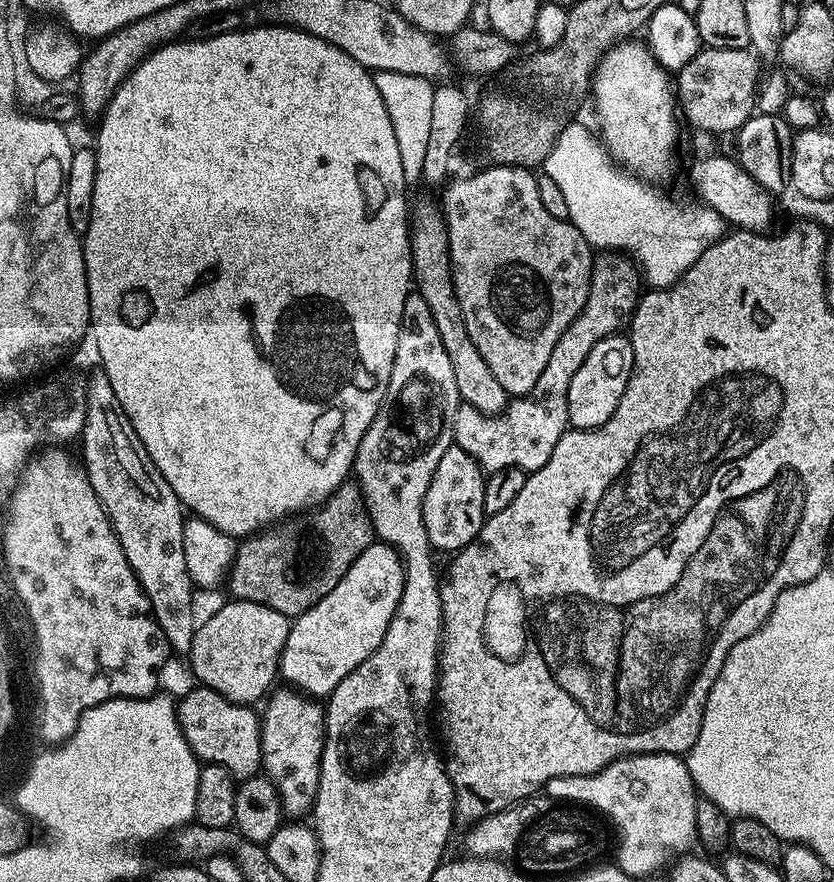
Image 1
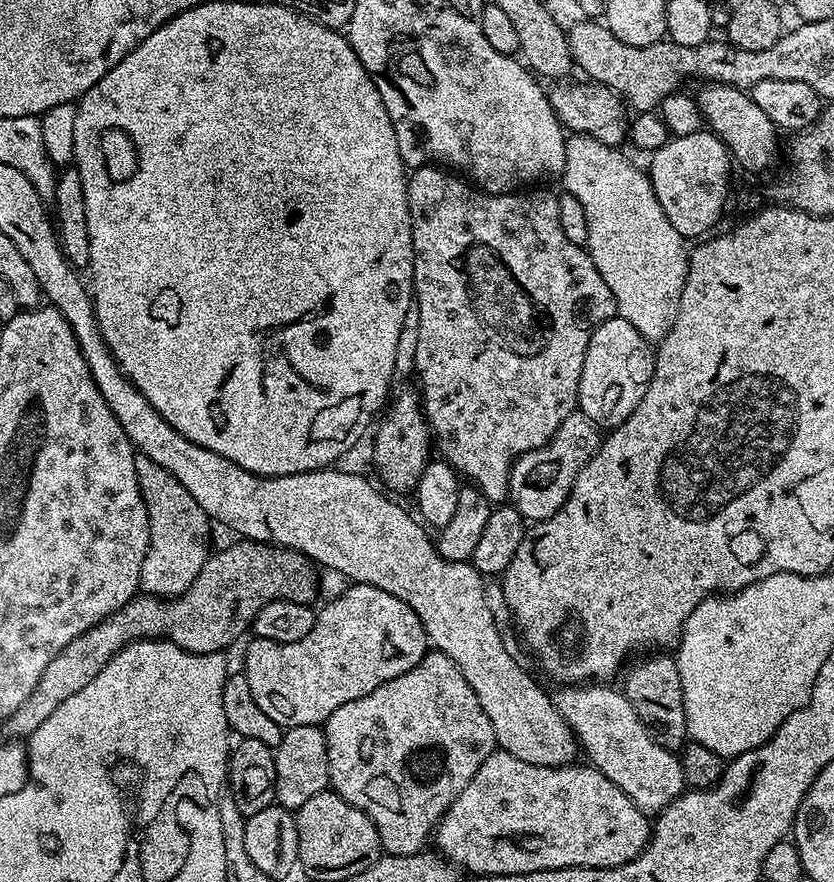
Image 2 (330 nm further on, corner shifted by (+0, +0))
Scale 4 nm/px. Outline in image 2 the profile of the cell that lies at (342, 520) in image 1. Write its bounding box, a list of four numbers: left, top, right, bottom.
[7,539,320,737]

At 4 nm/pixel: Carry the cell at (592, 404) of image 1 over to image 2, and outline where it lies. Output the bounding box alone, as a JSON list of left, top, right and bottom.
[576,315,656,430]

